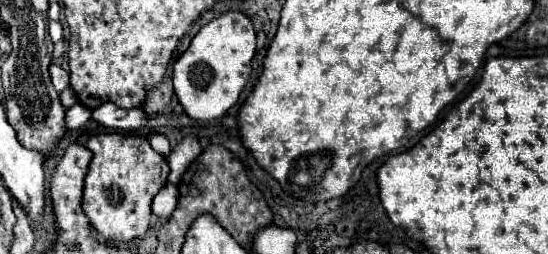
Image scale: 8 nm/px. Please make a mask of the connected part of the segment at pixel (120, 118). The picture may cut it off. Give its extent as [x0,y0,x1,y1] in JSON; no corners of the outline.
[93,103,147,131]

